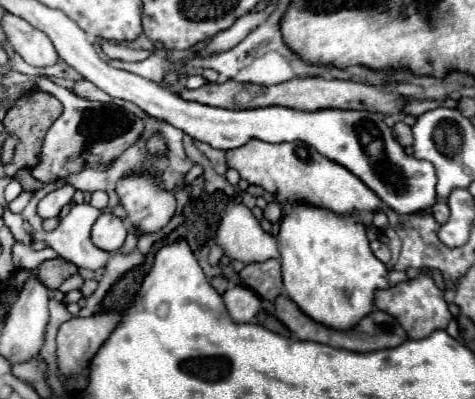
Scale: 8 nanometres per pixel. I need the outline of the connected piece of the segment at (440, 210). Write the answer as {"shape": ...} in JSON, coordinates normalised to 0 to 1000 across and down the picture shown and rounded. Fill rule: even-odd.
{"shape":[[[916,506],[907,521],[907,536],[924,561],[937,561],[945,551],[945,516],[937,506]]]}

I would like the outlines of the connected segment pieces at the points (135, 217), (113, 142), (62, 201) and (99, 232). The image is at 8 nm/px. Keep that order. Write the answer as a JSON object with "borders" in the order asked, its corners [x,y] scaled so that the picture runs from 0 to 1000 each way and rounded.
{"borders":[[[[309,436],[255,451],[251,496],[267,526],[267,551],[288,566],[293,586],[335,576],[368,531],[368,491]]],[[[95,190],[82,195],[78,216],[82,226],[112,236],[133,261],[133,286],[99,326],[99,341],[86,371],[86,396],[65,421],[65,441],[91,461],[112,461],[124,446],[145,446],[149,436],[162,436],[175,421],[192,421],[204,411],[234,411],[276,361],[284,361],[301,331],[301,301],[242,261],[192,256],[192,251],[166,246],[149,226],[112,211]]],[[[137,461],[137,466],[128,466],[124,476],[99,486],[99,491],[82,506],[78,536],[82,536],[91,551],[95,551],[95,546],[116,546],[116,541],[124,536],[124,526],[128,526],[137,511],[149,506],[154,481],[158,481],[158,471],[149,471],[145,461]]],[[[213,536],[196,566],[192,602],[204,622],[225,627],[225,632],[246,632],[267,591],[267,566],[255,546],[238,536]]]]}

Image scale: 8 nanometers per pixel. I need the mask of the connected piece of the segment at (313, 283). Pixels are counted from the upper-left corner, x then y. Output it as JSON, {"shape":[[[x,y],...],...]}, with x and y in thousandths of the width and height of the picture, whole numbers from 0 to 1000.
{"shape":[[[621,511],[592,551],[583,602],[600,602],[587,612],[600,742],[613,747],[634,782],[655,792],[655,802],[688,822],[739,827],[789,777],[789,732],[819,722],[815,672],[785,642],[773,602],[773,576],[764,561],[756,561],[752,536],[701,536],[651,511]]]}

